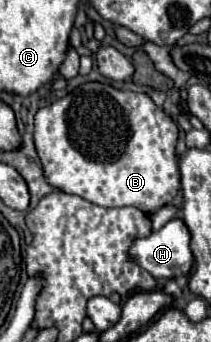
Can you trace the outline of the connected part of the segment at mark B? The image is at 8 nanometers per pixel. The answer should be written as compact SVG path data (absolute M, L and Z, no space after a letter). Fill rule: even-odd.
M85 83L71 91L69 97L39 109L35 115L35 147L49 185L101 207L133 205L147 215L153 215L163 205L171 203L179 191L177 139L177 123L157 107L149 95L115 89L105 83Z

